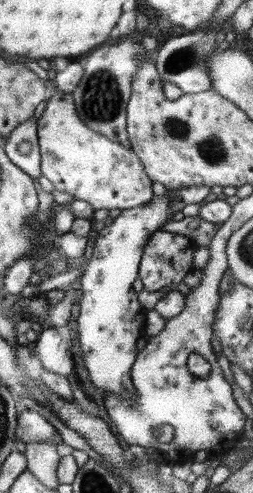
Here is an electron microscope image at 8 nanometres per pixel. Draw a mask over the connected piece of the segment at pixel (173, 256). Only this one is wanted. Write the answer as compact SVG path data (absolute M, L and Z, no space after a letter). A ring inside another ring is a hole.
M156 230L145 245L139 264L138 278L144 283L144 289L155 292L169 284L183 282L185 276L194 269L193 251L195 245L191 239L180 234Z

